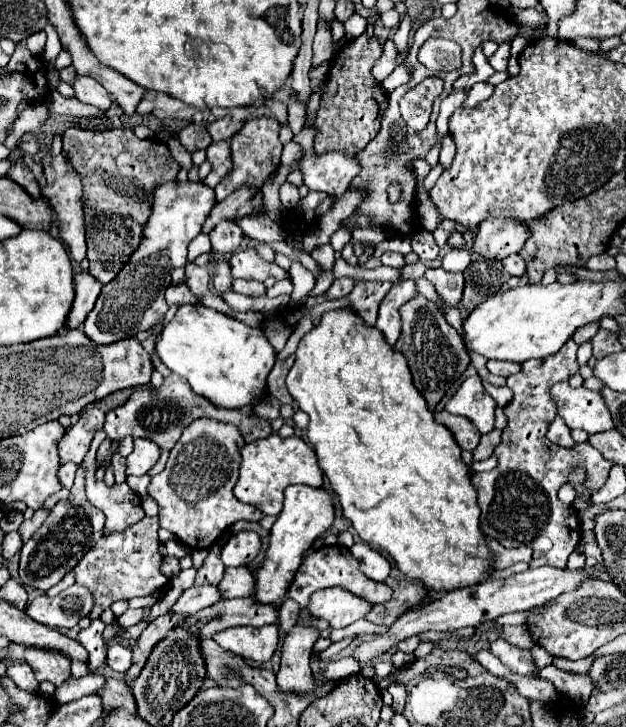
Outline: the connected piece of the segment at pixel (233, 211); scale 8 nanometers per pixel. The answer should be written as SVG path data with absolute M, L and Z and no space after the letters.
M240 187L238 191L234 191L230 197L226 197L224 201L216 203L210 217L206 219L202 233L210 235L210 231L214 231L214 227L218 223L222 223L222 219L230 219L236 221L240 217L250 215L254 209L264 209L262 205L262 193L256 189L248 189L248 187Z

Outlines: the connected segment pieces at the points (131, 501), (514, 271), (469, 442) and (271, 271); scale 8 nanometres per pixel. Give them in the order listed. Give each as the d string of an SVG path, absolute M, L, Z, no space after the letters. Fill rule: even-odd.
M100 429L92 440L90 449L83 460L85 480L85 493L88 501L96 505L106 515L106 533L124 531L126 527L132 527L144 517L142 501L128 485L114 485L108 487L106 483L96 481L96 452L98 447L106 439L104 431ZM100 485L100 487L98 487Z
M510 255L506 257L504 261L504 269L510 273L510 275L516 275L516 277L522 277L526 273L526 261L520 257L520 255Z
M438 411L436 415L436 421L438 423L442 423L442 425L446 425L450 431L452 431L452 435L454 435L454 439L458 441L458 445L462 447L462 449L474 449L476 445L478 445L478 441L480 441L480 431L474 427L474 423L470 423L470 419L462 419L462 417L458 417L458 415L450 415L448 411Z
M244 247L232 253L228 263L232 267L234 277L256 279L256 281L264 281L268 277L274 277L276 281L290 279L290 273L286 269L282 269L276 263L266 263L266 259L262 259L254 247Z

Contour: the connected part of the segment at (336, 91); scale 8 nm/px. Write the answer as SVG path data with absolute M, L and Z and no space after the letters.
M362 33L360 37L352 39L346 51L338 51L334 55L326 79L326 91L320 99L320 109L316 117L316 153L340 151L346 157L354 157L360 149L366 147L370 139L376 137L376 121L382 119L388 105L388 95L382 83L376 81L372 75L372 67L380 55L382 45L378 37L368 37L368 33Z

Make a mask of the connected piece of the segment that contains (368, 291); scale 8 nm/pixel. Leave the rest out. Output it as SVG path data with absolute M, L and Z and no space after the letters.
M358 281L350 295L346 295L344 299L336 299L336 301L324 301L322 305L310 309L310 315L314 323L318 323L324 311L352 305L362 315L366 325L374 325L378 319L378 307L392 285L394 285L392 281Z

